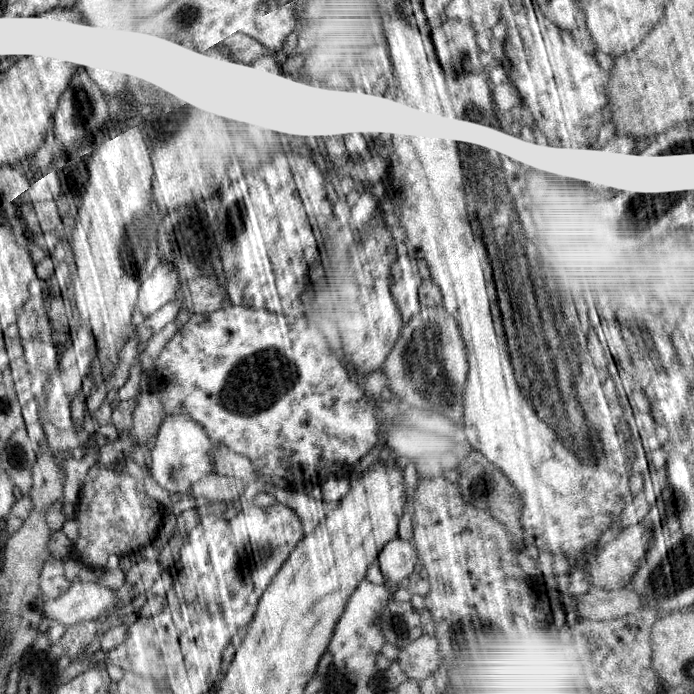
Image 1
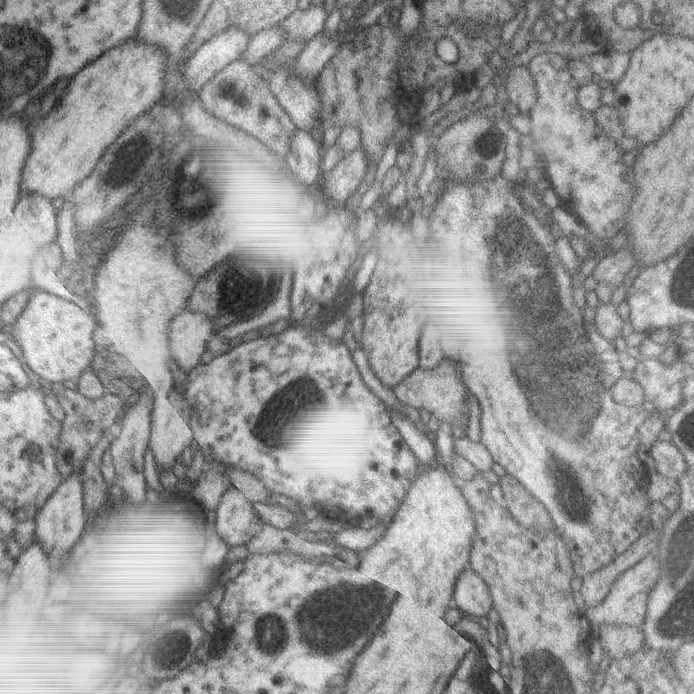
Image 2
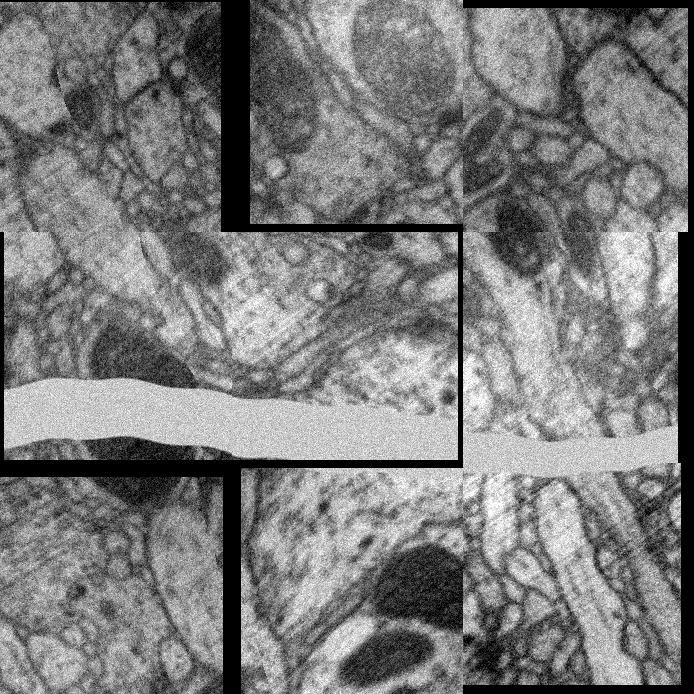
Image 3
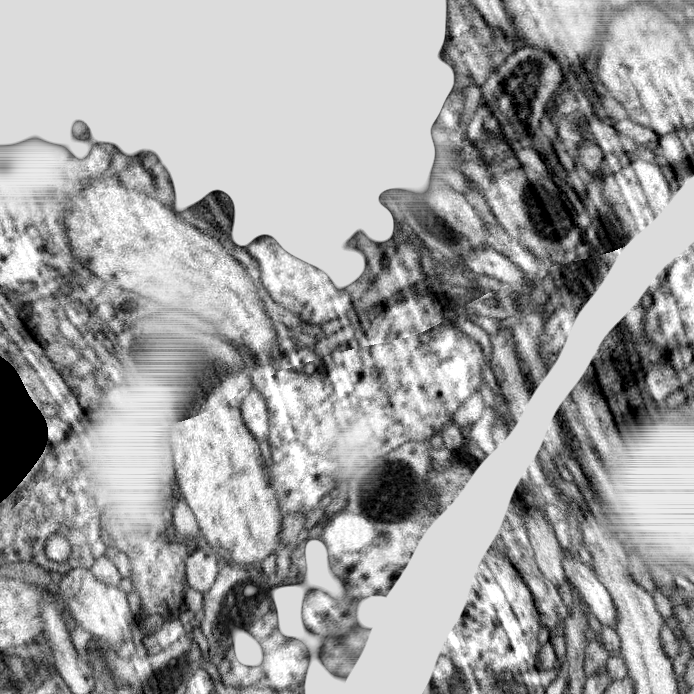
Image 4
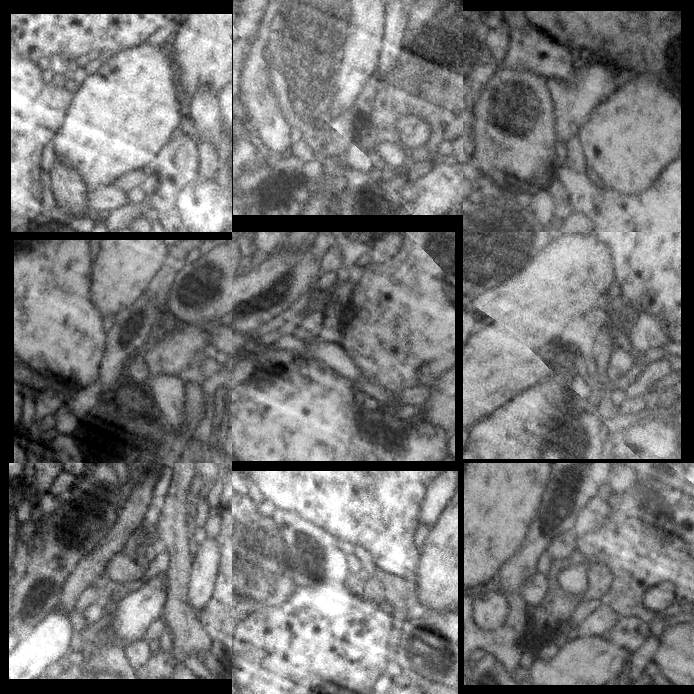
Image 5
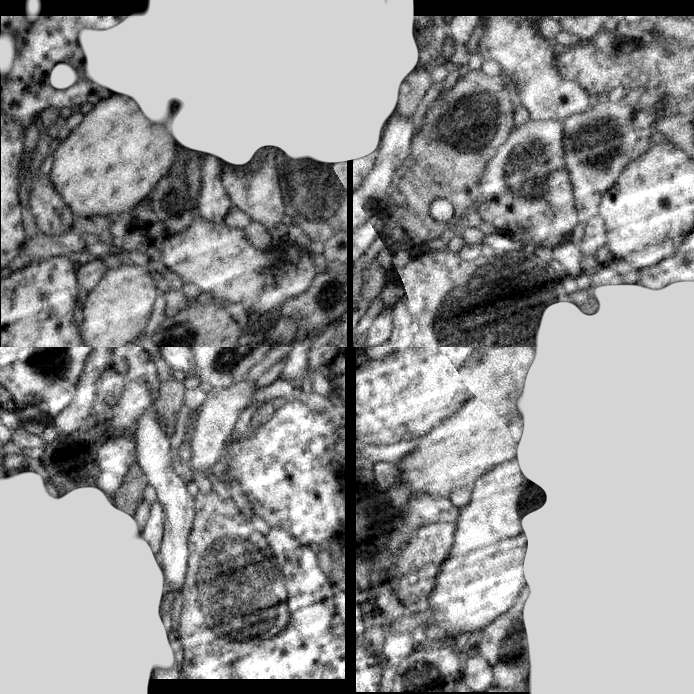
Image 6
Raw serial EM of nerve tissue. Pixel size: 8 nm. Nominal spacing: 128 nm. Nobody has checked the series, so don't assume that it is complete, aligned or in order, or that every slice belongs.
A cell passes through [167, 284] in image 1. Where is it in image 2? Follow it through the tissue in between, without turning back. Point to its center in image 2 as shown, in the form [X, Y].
[191, 331]

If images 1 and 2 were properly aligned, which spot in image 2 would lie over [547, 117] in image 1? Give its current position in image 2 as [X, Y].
[585, 201]

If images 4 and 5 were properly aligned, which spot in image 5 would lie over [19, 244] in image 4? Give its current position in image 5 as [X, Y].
[668, 281]

